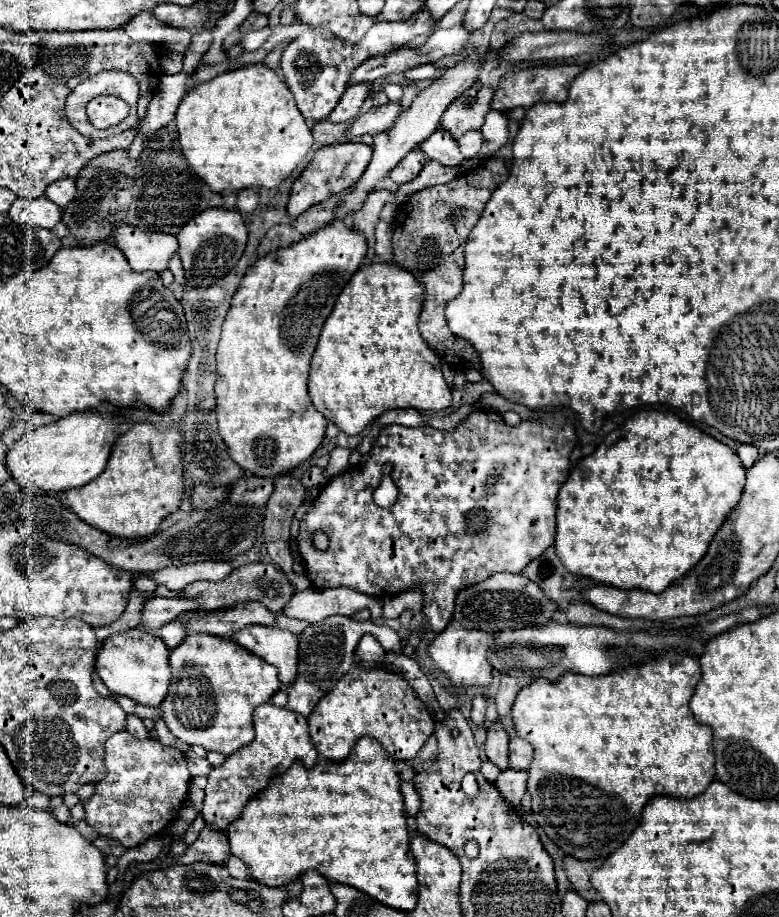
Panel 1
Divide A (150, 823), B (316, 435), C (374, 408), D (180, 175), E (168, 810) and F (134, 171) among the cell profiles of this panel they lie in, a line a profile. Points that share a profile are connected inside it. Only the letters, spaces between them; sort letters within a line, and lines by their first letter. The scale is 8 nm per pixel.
A E
B
C
D F

